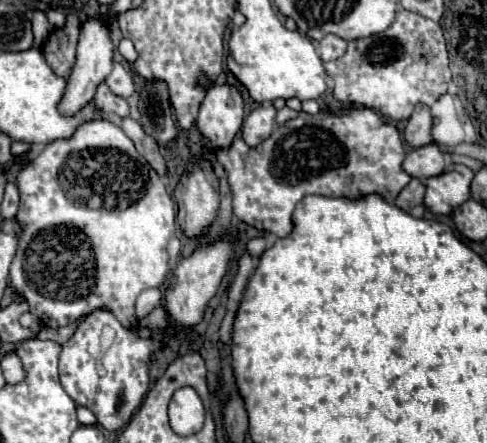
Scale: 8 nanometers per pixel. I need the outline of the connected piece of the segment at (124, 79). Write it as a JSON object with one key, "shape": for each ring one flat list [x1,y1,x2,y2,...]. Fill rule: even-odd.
{"shape":[[113,63,113,71,107,75,105,83,111,87,111,91,119,97,131,97,135,93,133,76,121,63]]}

